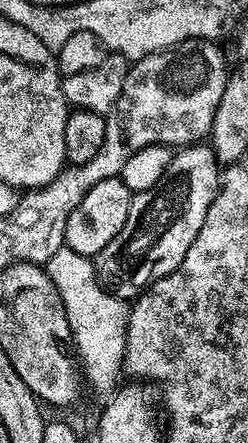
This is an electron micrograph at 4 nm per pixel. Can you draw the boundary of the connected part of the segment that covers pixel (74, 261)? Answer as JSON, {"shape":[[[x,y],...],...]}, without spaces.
{"shape":[[[66,245],[60,247],[54,257],[50,257],[46,270],[50,281],[58,289],[58,297],[62,297],[62,305],[72,330],[74,351],[83,372],[94,382],[115,388],[116,378],[120,373],[122,375],[124,364],[129,304],[100,286],[96,280],[96,264],[89,256],[74,253],[74,249]]]}

